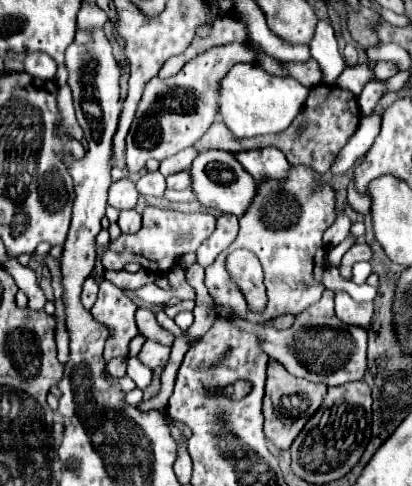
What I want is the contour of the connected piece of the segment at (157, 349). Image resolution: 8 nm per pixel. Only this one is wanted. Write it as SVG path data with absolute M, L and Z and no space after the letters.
M147 340L141 354L139 354L139 360L149 366L151 370L155 370L157 366L165 366L167 360L169 360L169 354L171 354L171 346L163 346L155 340Z

